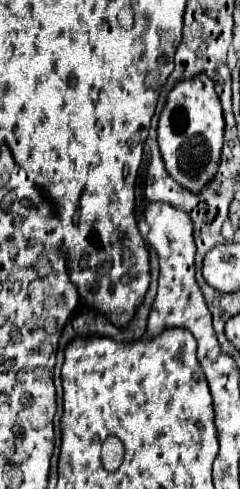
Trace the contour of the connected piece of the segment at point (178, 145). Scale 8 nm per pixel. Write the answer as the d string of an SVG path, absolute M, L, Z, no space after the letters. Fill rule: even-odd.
M205 73L179 81L167 95L167 103L159 119L159 147L167 173L189 191L201 191L217 173L223 145L223 111L215 85Z

